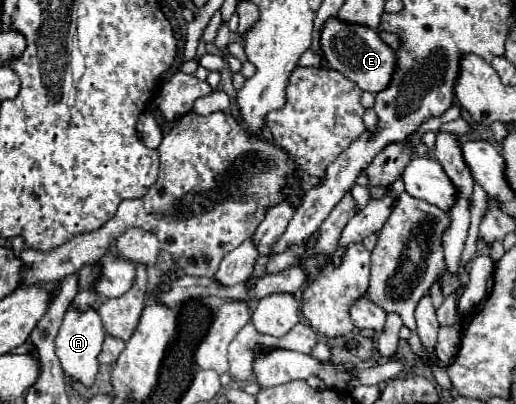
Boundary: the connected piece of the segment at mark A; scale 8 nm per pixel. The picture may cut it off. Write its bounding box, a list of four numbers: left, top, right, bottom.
[56,306,106,386]

